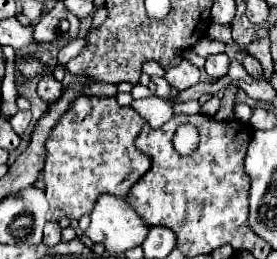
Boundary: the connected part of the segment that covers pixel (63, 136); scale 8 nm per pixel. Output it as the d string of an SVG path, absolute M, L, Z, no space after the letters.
M78 96L70 104L46 138L42 178L52 220L62 216L78 220L82 214L90 214L98 194L104 192L126 196L130 186L150 168L150 158L134 146L134 138L144 124L132 108L118 106L116 98Z

